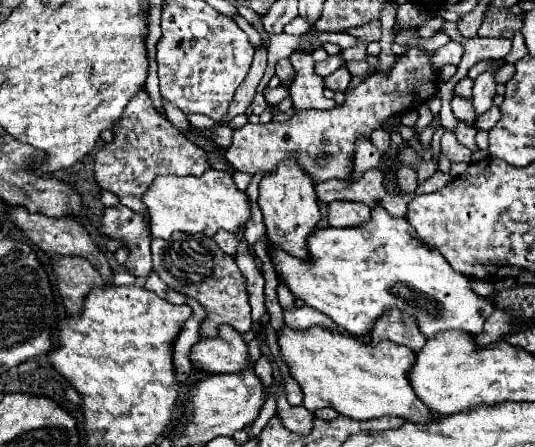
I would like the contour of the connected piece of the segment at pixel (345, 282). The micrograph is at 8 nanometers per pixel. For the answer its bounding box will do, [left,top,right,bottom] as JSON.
[270,205,492,337]

